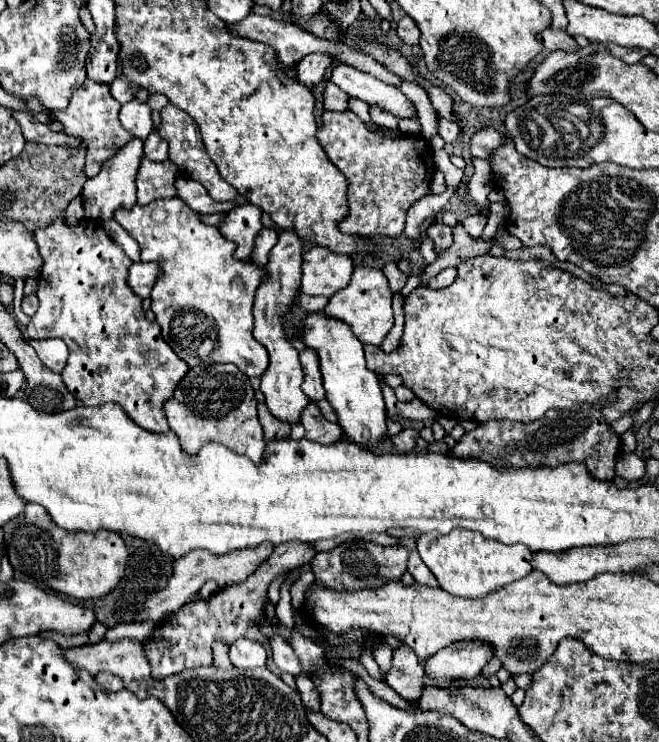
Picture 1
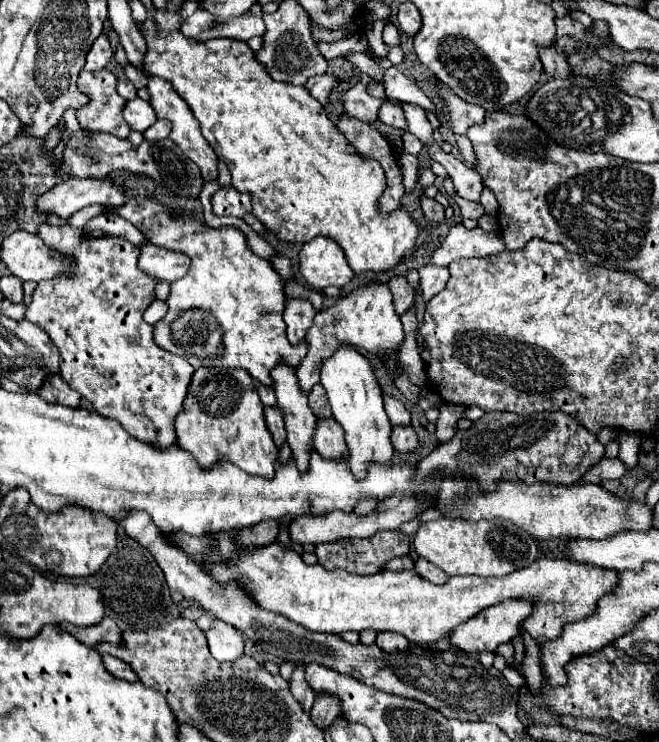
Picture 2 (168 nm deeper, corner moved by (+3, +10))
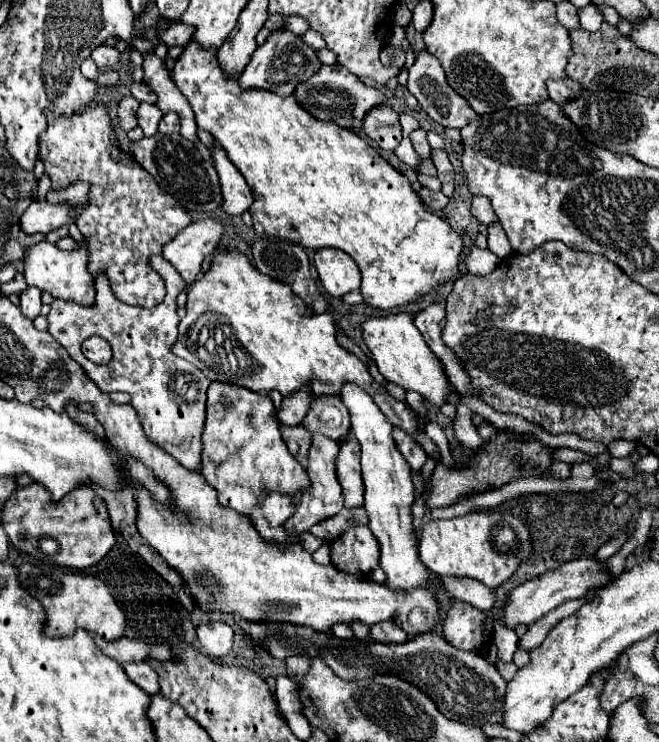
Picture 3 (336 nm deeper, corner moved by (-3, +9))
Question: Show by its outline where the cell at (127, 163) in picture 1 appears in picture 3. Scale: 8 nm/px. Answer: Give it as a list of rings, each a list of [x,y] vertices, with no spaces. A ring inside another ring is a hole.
[[[33,200],[31,206],[25,210],[21,216],[21,230],[27,234],[33,232],[51,232],[59,226],[67,226],[69,232],[77,232],[77,226],[73,222],[75,218],[75,206],[63,206],[59,204],[49,204],[47,200]]]

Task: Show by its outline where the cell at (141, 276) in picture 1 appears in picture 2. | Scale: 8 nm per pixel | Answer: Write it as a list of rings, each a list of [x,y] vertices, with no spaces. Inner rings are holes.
[[[145,243],[145,247],[141,249],[139,265],[141,269],[145,269],[145,273],[173,283],[183,275],[187,275],[191,261],[185,253]]]

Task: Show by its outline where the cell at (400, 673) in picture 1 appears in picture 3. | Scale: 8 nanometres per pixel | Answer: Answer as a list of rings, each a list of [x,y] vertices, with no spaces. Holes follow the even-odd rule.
[[[379,622],[371,626],[371,638],[383,644],[403,644],[409,640],[409,636],[403,630],[399,630],[399,626],[395,626],[393,622]]]

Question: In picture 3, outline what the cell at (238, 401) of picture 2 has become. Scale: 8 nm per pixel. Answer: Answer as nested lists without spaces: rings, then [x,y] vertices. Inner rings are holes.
[[[211,382],[201,442],[201,474],[217,490],[219,502],[249,516],[263,538],[277,544],[299,542],[297,534],[285,532],[283,524],[295,512],[293,496],[297,490],[309,486],[309,476],[291,456],[279,434],[279,420],[275,418],[275,406],[269,394],[251,392],[227,382]],[[261,492],[267,492],[267,498],[259,506]]]

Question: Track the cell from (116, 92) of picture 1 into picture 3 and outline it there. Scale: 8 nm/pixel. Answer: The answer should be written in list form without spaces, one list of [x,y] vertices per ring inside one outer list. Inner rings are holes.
[[[133,82],[131,84],[131,88],[129,88],[129,92],[131,92],[131,96],[133,98],[137,98],[139,102],[149,102],[149,104],[155,104],[155,100],[157,100],[157,96],[141,82],[141,84],[137,84],[137,82]]]

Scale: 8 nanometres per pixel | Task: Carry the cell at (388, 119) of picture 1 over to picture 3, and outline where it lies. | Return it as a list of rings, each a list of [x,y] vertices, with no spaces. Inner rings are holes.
[[[417,128],[417,130],[413,130],[413,132],[409,134],[409,138],[411,138],[411,142],[413,142],[413,146],[415,146],[415,150],[417,150],[417,154],[419,154],[421,159],[430,159],[431,147],[429,142],[427,142],[427,138],[425,138],[425,136],[421,138],[419,134],[425,134],[425,130]]]

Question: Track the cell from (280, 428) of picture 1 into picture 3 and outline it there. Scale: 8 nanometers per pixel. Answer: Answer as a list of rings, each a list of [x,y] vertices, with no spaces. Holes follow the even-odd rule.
[[[279,424],[279,430],[281,430],[281,436],[283,436],[289,452],[305,468],[307,466],[307,448],[311,444],[311,432],[305,430],[305,426],[301,426],[301,424],[297,424],[297,426]]]

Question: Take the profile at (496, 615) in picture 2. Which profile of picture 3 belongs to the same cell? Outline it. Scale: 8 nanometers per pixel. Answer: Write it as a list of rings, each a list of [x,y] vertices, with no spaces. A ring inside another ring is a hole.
[[[579,558],[579,560],[567,562],[563,566],[563,570],[549,570],[549,572],[513,588],[513,592],[507,598],[507,604],[503,606],[501,624],[511,630],[517,628],[519,624],[529,626],[531,622],[543,618],[547,612],[557,608],[559,604],[563,604],[567,600],[581,598],[589,588],[599,586],[599,584],[607,584],[607,582],[609,582],[609,574],[607,574],[607,568],[603,562],[595,562],[593,558]]]

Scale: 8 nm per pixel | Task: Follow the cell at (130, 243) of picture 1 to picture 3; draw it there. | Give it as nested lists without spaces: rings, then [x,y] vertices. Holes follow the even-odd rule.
[[[83,238],[81,248],[69,250],[69,252],[57,248],[47,240],[27,248],[23,256],[23,274],[29,286],[47,290],[55,298],[73,300],[83,306],[89,306],[95,300],[95,282],[91,278],[91,272],[87,270],[87,238]]]

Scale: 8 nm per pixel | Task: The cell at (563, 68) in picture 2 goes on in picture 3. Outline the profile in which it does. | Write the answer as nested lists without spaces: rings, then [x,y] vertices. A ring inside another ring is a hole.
[[[571,78],[551,80],[551,82],[547,82],[547,90],[549,90],[549,98],[559,104],[567,102],[571,98],[577,98],[581,94],[581,86]]]

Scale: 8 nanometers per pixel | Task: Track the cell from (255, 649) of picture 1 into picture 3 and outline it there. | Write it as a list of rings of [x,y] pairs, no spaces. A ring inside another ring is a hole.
[[[215,620],[215,622],[203,622],[197,626],[197,638],[203,646],[203,650],[215,658],[229,656],[233,650],[235,632],[227,622]]]

